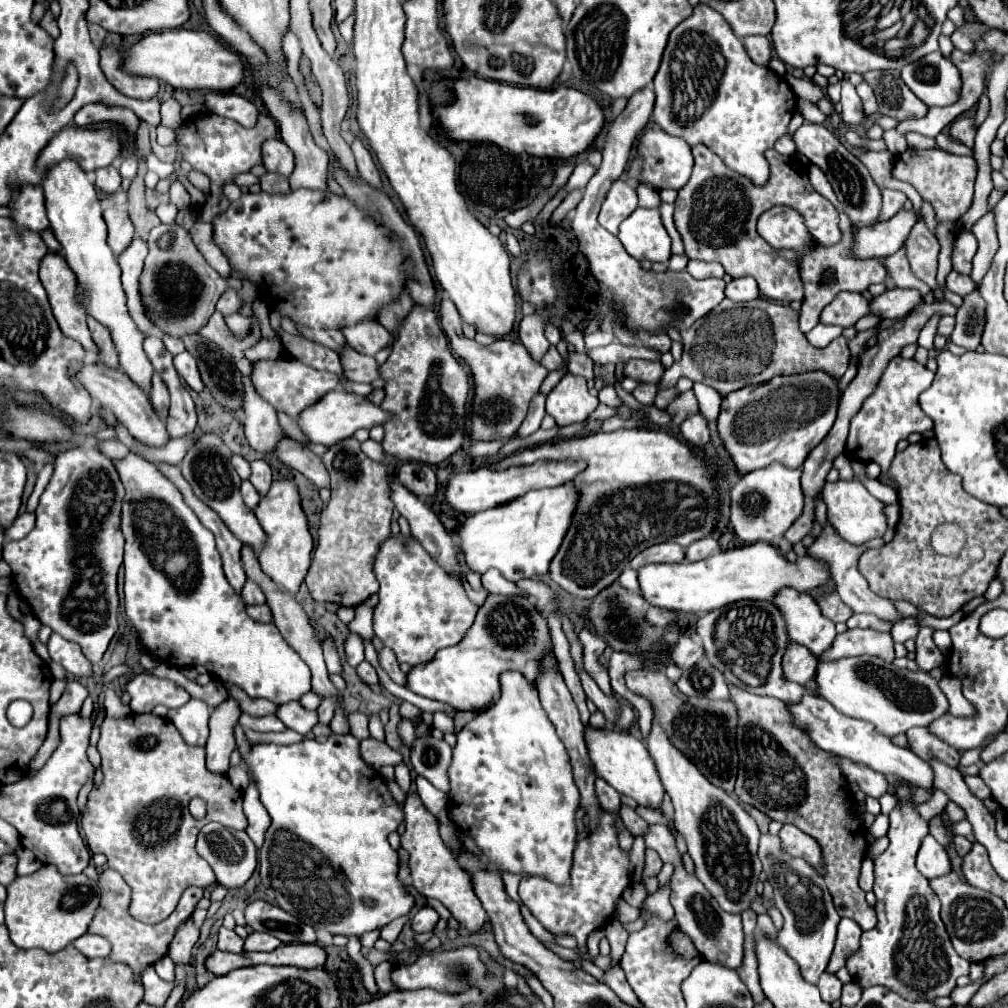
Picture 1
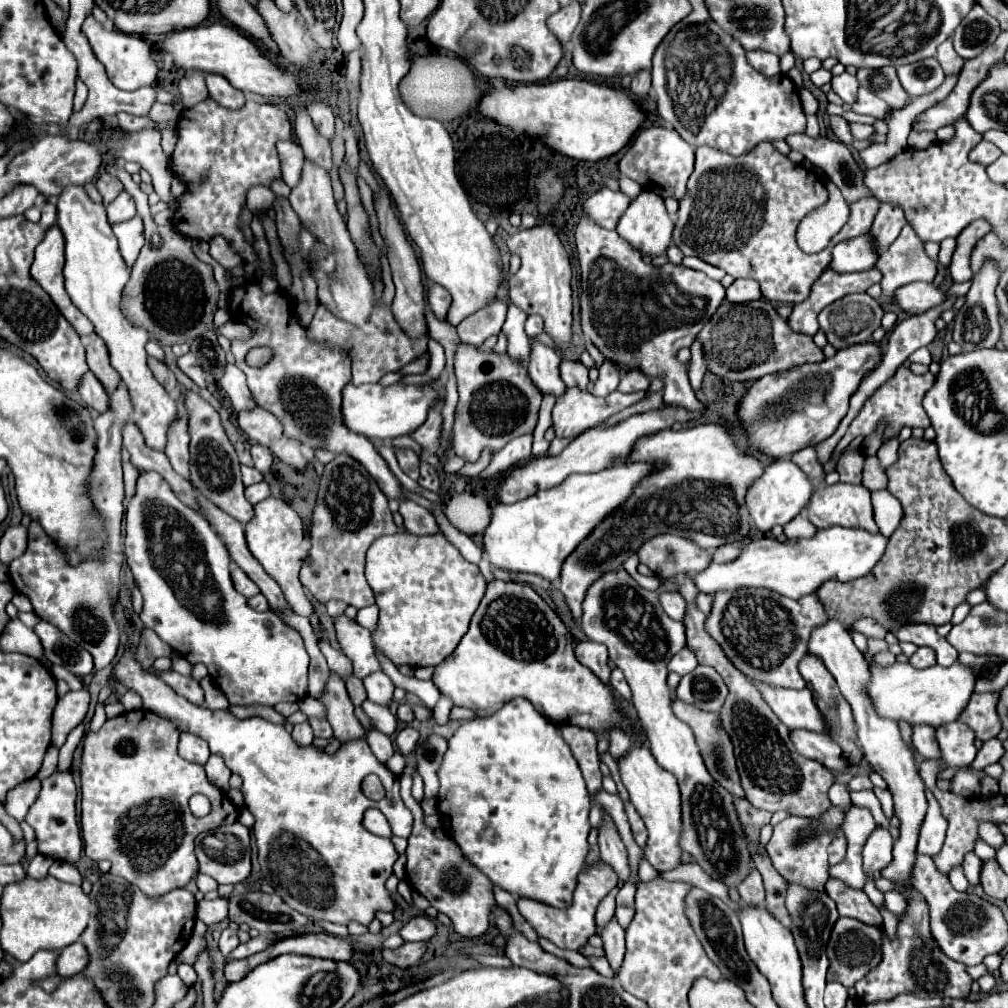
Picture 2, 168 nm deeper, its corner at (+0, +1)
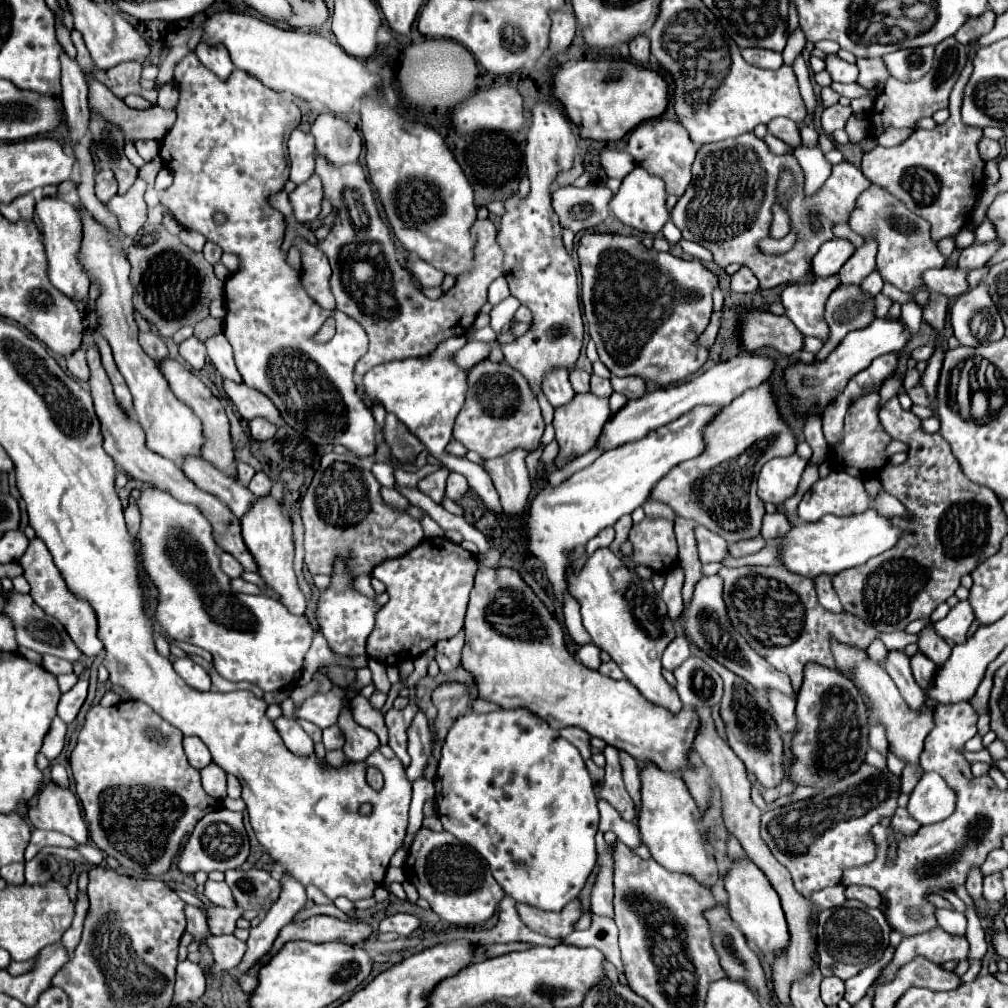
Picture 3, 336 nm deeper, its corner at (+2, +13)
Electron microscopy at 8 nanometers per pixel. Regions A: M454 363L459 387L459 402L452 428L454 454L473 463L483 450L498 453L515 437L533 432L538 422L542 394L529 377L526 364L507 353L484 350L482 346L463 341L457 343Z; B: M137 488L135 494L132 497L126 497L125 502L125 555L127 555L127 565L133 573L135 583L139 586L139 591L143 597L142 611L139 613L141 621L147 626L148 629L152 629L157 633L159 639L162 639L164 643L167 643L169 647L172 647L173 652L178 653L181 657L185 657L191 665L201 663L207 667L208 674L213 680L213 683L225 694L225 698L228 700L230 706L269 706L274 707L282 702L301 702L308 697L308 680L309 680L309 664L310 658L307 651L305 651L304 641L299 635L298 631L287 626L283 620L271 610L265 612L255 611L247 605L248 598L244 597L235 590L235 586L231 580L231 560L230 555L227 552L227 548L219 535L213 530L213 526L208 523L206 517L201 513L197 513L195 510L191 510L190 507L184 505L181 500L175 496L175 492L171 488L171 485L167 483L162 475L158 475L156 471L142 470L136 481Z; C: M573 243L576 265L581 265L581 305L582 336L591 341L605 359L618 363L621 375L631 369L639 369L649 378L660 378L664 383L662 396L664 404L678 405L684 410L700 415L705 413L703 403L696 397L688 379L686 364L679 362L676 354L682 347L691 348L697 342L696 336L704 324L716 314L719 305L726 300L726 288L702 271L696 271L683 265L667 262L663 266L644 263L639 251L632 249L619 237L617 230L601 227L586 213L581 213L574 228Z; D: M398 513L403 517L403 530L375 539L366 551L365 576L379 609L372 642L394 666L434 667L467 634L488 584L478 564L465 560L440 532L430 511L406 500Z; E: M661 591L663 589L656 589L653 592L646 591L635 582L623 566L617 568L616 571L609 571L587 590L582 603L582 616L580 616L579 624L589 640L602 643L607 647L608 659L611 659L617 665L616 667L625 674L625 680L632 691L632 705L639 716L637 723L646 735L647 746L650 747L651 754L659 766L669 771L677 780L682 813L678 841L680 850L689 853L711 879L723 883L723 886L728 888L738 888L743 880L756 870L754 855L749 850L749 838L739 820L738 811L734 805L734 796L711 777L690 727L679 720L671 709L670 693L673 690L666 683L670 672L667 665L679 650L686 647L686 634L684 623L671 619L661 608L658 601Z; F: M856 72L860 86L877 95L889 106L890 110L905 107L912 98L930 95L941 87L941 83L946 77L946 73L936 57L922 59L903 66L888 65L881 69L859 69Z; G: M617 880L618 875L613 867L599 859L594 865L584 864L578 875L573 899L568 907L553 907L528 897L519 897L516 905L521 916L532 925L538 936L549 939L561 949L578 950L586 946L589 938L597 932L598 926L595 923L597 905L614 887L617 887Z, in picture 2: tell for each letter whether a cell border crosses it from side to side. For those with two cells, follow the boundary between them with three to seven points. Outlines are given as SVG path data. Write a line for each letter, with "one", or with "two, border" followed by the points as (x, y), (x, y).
A: one
B: one
C: one
D: two, border (402, 530), (413, 531), (418, 534), (439, 532)
E: one
F: two, border (896, 66), (895, 71), (898, 81), (911, 98)
G: one

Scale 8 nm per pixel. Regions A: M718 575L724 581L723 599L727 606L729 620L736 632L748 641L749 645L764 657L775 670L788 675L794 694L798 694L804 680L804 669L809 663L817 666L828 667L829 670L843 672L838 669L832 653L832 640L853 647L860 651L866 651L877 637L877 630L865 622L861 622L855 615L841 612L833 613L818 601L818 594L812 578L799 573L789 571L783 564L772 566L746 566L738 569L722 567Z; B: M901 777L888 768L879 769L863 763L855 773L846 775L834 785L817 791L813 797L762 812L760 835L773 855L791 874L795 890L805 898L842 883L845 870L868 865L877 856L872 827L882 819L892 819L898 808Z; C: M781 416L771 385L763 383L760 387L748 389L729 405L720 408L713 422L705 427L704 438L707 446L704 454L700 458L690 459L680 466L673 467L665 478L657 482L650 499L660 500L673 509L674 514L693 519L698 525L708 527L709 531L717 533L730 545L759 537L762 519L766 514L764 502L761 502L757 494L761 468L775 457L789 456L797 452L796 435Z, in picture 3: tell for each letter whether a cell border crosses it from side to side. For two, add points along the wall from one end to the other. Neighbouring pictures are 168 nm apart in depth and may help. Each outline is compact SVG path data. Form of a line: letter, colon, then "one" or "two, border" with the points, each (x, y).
A: one
B: one
C: one

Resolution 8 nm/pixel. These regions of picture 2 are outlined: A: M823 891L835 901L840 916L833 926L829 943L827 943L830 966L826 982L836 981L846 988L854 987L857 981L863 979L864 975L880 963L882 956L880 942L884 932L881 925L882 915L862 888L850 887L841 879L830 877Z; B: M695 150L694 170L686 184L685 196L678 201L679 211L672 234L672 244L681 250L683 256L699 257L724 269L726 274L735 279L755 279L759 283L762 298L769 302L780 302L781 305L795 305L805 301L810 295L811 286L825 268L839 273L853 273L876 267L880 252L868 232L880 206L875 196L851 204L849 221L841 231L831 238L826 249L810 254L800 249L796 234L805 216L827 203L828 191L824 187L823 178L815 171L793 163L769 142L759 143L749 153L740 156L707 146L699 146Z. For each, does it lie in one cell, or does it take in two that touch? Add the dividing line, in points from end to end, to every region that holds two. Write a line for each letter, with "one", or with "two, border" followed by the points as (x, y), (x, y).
A: two, border (840, 916), (851, 916), (870, 926), (881, 927)
B: two, border (868, 232), (841, 240), (831, 250), (831, 260), (827, 265), (828, 267)

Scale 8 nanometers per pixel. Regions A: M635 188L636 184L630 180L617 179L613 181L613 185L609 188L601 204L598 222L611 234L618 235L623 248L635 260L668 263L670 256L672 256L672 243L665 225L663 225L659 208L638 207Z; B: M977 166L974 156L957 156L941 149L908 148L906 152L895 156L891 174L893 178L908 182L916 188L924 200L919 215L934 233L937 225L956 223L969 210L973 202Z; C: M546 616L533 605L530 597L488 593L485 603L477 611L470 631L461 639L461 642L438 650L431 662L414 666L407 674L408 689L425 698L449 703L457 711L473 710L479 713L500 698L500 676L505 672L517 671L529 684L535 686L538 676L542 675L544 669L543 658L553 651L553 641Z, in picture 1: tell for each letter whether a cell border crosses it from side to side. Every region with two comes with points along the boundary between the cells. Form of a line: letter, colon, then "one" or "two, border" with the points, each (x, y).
A: two, border (638, 207), (619, 225), (618, 234)
B: two, border (924, 201), (932, 207), (934, 219), (938, 224)
C: one

